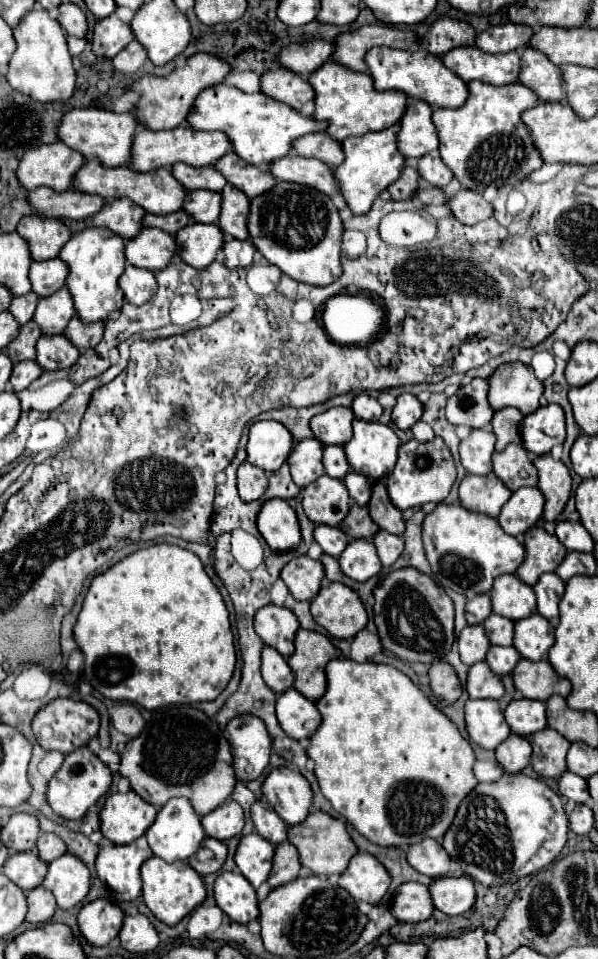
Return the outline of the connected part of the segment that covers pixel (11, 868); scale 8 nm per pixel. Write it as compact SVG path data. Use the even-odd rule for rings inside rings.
M13 853L5 865L3 865L3 873L23 891L35 889L41 885L41 881L45 879L47 873L47 865L33 853Z

